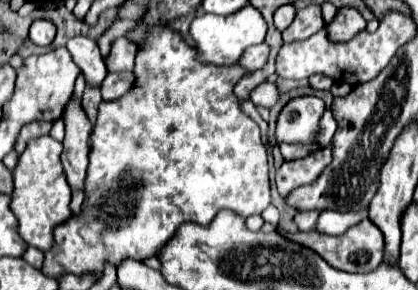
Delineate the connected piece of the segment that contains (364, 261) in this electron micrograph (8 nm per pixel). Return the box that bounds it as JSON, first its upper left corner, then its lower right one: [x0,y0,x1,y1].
[280,219,384,273]

